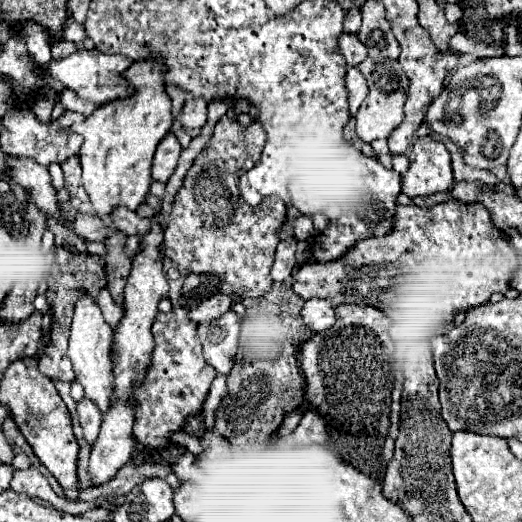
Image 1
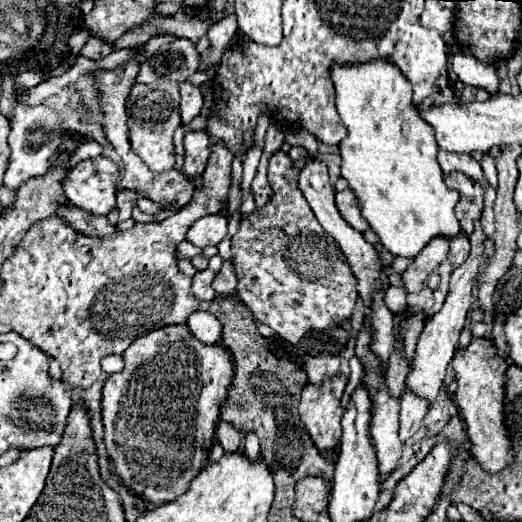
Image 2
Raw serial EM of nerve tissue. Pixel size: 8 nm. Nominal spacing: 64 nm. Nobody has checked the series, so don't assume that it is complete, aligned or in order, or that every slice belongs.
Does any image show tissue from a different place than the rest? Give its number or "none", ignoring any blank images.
none

